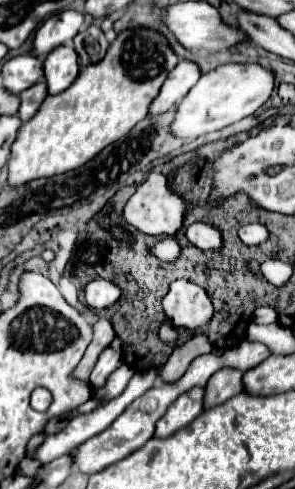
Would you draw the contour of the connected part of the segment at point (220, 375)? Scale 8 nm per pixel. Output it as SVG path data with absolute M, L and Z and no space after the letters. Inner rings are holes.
M232 368L218 370L208 380L204 408L214 408L214 406L226 402L228 398L236 396L242 390L244 390L244 382L242 382L242 372L240 370L232 370Z

